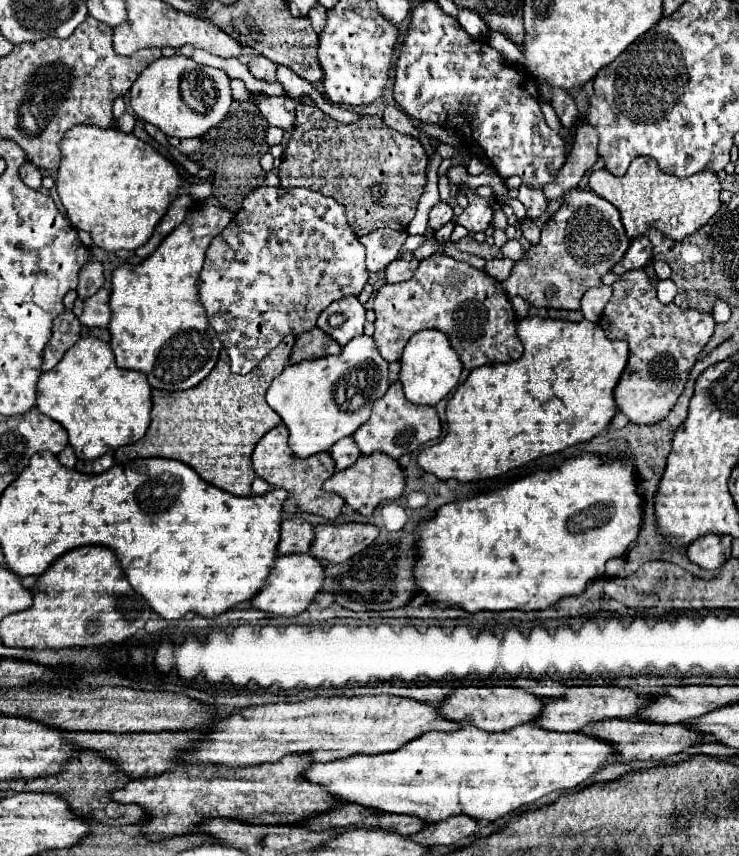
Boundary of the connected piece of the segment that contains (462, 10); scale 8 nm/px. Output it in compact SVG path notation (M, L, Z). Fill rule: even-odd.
M457 7L457 11L459 11L459 15L457 15L457 19L459 19L459 23L461 23L461 27L467 31L467 33L471 33L473 37L479 37L479 39L485 39L485 35L487 35L487 25L471 11L471 9L467 9L467 7Z

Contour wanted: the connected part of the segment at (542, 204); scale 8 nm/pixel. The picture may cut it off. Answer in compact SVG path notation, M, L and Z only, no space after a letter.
M521 185L517 199L525 205L527 217L531 217L531 219L537 219L547 209L547 199L541 189L531 189L531 187Z

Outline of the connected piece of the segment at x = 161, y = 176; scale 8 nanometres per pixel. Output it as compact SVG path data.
M75 125L65 133L61 141L61 153L63 153L61 167L55 183L61 203L67 209L67 217L73 227L87 231L93 243L103 251L137 249L145 245L155 225L167 213L171 201L179 197L179 189L183 185L183 177L179 169L167 157L163 157L149 143L137 139L133 133L123 133L119 129Z

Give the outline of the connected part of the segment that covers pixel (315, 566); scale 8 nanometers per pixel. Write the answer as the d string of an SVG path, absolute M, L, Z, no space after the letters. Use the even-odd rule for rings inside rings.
M309 553L281 555L281 557L277 555L265 579L265 585L259 589L255 597L249 599L249 605L257 611L263 611L269 617L295 617L307 609L315 593L321 589L321 583L323 583L323 565Z

